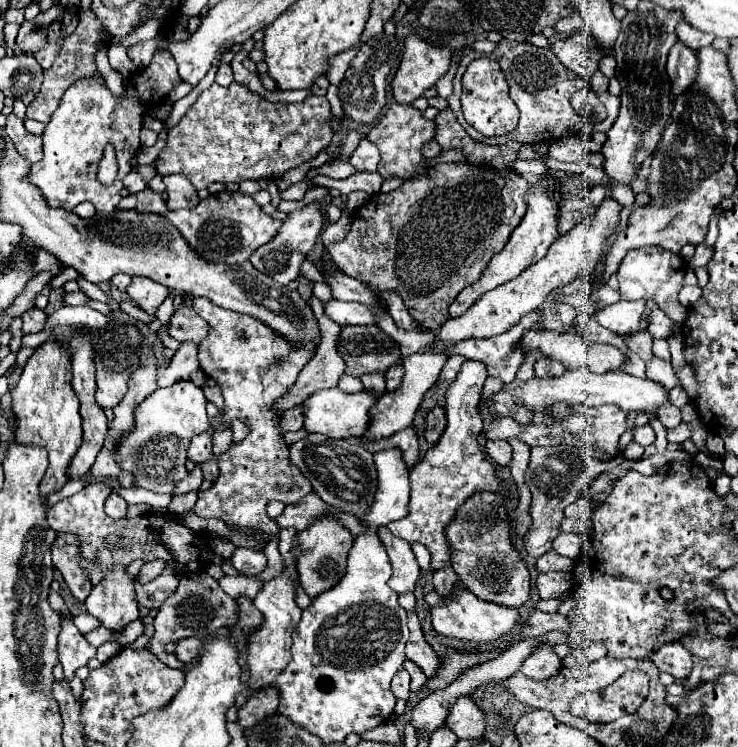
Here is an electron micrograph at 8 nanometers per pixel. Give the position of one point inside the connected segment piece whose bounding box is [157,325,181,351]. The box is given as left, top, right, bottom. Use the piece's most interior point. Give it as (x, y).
(163, 336)

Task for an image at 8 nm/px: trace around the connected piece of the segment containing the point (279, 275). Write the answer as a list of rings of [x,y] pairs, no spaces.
[[[309,204],[309,206],[305,206],[299,212],[291,212],[289,218],[285,220],[285,224],[281,226],[279,234],[275,236],[275,240],[271,240],[269,244],[257,248],[251,254],[249,262],[257,270],[261,270],[267,276],[271,276],[273,280],[277,280],[281,284],[289,284],[289,282],[293,282],[299,276],[299,266],[305,260],[305,256],[313,250],[321,228],[323,228],[323,212],[321,212],[319,204]]]

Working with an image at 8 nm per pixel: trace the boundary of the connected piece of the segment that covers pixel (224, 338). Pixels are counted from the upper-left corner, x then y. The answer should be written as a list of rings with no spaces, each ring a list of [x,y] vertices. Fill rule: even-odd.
[[[193,298],[193,308],[209,324],[209,334],[199,344],[201,370],[215,378],[223,390],[225,420],[231,422],[231,418],[243,418],[249,426],[249,436],[241,444],[231,444],[229,452],[217,458],[219,478],[209,490],[199,492],[193,512],[203,518],[221,518],[225,524],[255,528],[263,534],[251,538],[269,542],[271,536],[279,534],[279,526],[267,516],[267,502],[286,500],[287,504],[293,504],[313,490],[311,482],[289,462],[289,450],[281,440],[283,434],[277,428],[279,418],[273,414],[271,404],[291,390],[297,374],[313,356],[315,346],[307,344],[301,350],[293,350],[287,340],[263,322],[215,306],[207,298]],[[241,332],[245,336],[239,336]]]

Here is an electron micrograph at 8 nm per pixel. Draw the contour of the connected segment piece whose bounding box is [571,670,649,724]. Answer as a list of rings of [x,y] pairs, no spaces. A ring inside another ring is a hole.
[[[627,672],[611,686],[591,694],[579,694],[571,712],[587,722],[607,724],[625,714],[637,712],[649,690],[649,676],[645,672]]]

